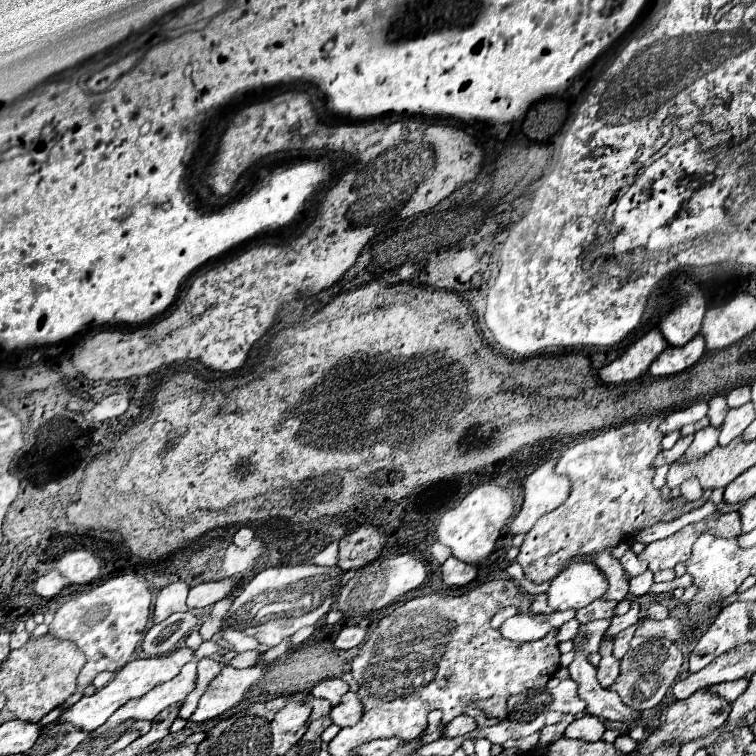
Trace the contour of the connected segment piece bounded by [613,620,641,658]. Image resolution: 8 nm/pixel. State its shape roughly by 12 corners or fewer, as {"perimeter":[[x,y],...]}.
{"perimeter":[[641,620],[613,638],[615,658],[623,658]]}

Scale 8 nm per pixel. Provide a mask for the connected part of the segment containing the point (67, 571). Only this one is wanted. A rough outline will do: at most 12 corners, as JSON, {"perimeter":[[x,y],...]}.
{"perimeter":[[69,550],[57,570],[71,584],[89,584],[99,562],[89,550]]}

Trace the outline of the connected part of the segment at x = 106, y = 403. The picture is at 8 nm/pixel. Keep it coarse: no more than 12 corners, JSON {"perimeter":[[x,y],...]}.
{"perimeter":[[123,394],[103,398],[87,420],[103,422],[121,416],[129,406]]}

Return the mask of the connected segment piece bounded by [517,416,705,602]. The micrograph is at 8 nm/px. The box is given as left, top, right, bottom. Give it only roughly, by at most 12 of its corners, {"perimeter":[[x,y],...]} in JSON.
{"perimeter":[[659,416],[565,450],[565,504],[529,530],[517,562],[547,582],[595,554],[621,602],[611,548],[663,512],[705,504],[653,486]]}

